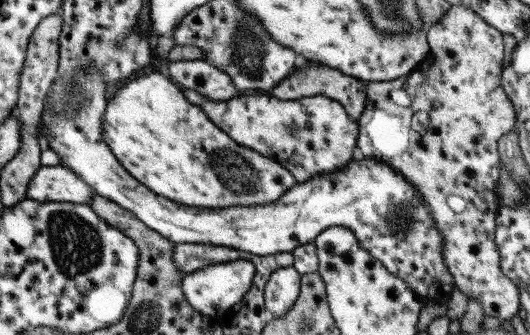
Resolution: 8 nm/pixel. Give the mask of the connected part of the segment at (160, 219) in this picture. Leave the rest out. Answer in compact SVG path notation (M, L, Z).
M87 67L87 71L77 71L77 73L73 73L71 75L71 80L79 86L81 92L79 92L79 97L77 97L77 111L73 111L73 103L69 103L67 101L67 105L65 105L65 111L63 113L55 113L55 107L53 109L43 109L40 120L45 124L45 138L47 138L47 142L44 143L44 147L53 150L59 158L61 158L61 166L63 168L69 168L75 176L79 176L87 186L93 188L95 194L99 196L105 197L107 200L114 202L128 210L129 212L133 213L137 220L141 221L142 224L145 224L145 227L157 232L162 238L169 240L171 243L175 244L201 244L201 245L212 245L213 247L227 247L233 250L239 250L240 252L245 252L249 254L253 254L255 256L265 256L271 254L277 254L281 252L291 253L297 246L303 244L311 244L313 243L313 239L317 237L323 230L334 228L335 226L343 226L346 227L348 230L351 230L355 234L355 239L357 240L360 247L363 248L367 254L371 254L372 259L377 260L389 273L393 273L393 276L397 276L400 280L405 282L405 285L412 290L412 292L419 297L421 300L431 301L434 304L447 304L447 300L454 290L454 283L452 277L449 274L449 270L447 270L447 266L443 264L443 260L441 257L441 239L442 235L440 234L440 230L437 231L434 228L433 221L429 217L429 208L423 204L423 198L415 192L415 188L411 186L411 184L407 184L405 180L403 180L403 176L401 174L397 174L391 166L387 166L387 164L383 164L383 162L377 162L377 160L369 160L369 158L362 158L360 155L357 155L355 158L351 158L350 161L341 168L341 170L337 170L337 172L327 172L327 174L321 174L321 176L317 176L316 178L309 178L307 182L301 182L293 185L291 188L287 189L279 199L275 202L255 205L255 206L229 206L223 208L203 208L203 207L190 207L184 204L179 204L169 200L167 198L163 198L154 192L151 192L148 188L145 188L143 184L137 182L124 168L117 162L117 158L113 156L111 150L107 148L107 144L103 142L103 138L101 138L101 115L103 115L103 111L105 111L105 103L107 101L107 92L105 92L105 83L103 83L103 79L101 79L101 75L99 73L95 73L97 67Z

